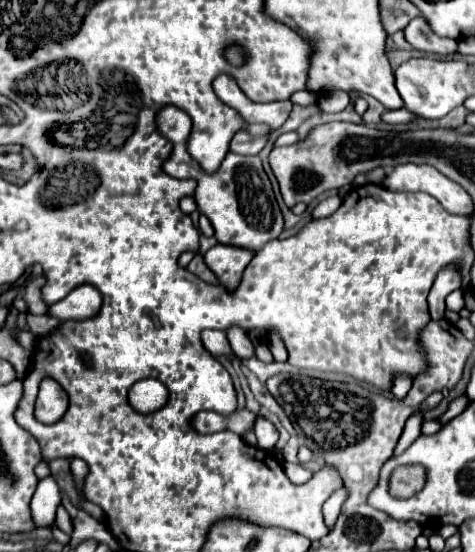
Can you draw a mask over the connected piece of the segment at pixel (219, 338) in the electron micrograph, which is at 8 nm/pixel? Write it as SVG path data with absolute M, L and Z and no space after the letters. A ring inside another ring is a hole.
M202 331L202 343L212 355L232 355L224 331Z

